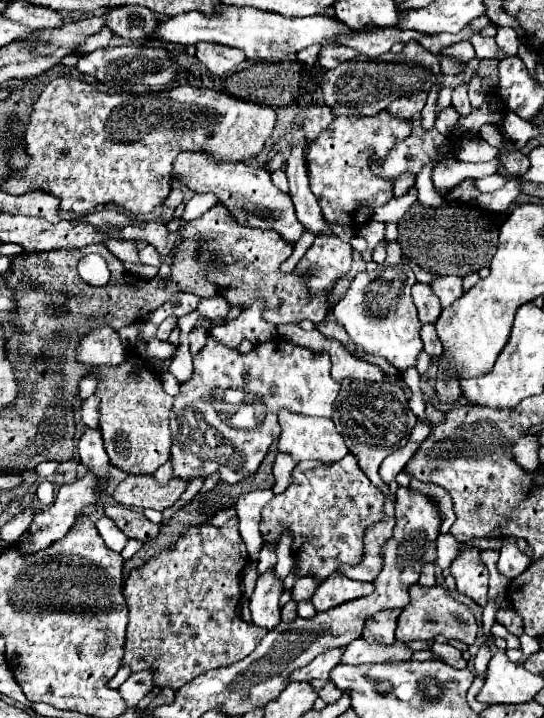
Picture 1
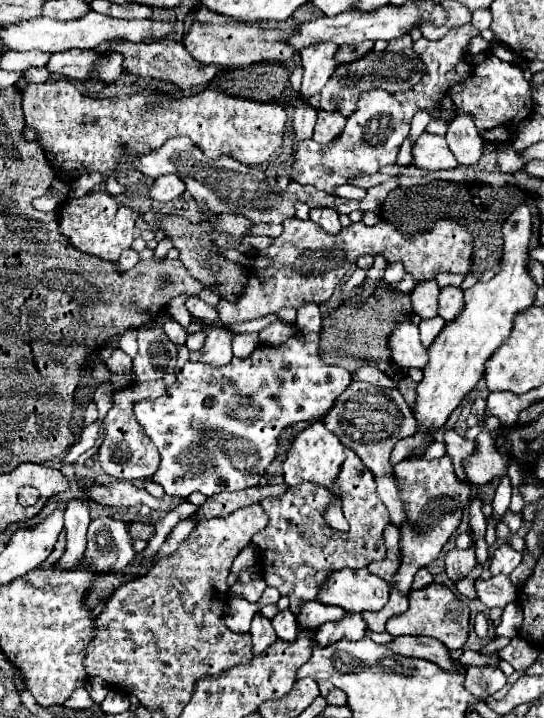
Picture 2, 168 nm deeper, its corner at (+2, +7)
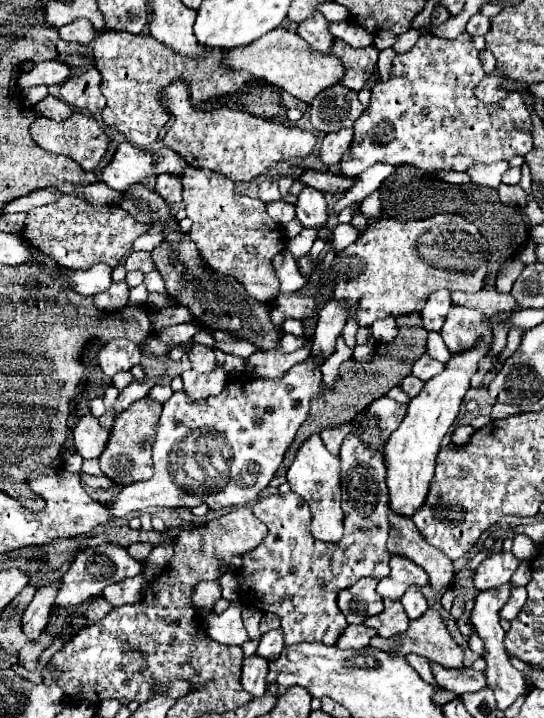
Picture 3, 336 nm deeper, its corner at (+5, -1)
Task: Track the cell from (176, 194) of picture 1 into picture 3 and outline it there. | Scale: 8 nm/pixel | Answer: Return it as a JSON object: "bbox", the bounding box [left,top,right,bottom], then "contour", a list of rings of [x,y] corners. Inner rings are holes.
{"bbox":[156,174,182,204],"contour":[[[160,174],[156,178],[156,192],[168,202],[168,204],[178,204],[182,202],[182,184],[178,176],[168,176]]]}

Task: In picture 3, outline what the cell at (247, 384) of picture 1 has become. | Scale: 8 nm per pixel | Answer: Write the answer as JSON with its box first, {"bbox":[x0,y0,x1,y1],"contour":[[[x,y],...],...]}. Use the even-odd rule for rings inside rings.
{"bbox":[108,358,322,520],"contour":[[[308,358],[278,380],[242,378],[228,382],[222,394],[198,404],[188,402],[184,392],[172,394],[156,428],[154,474],[122,490],[108,506],[112,520],[146,508],[208,504],[210,510],[222,510],[252,502],[280,468],[284,452],[308,418],[312,398],[322,394],[320,382],[320,368],[314,366],[314,358]]]}

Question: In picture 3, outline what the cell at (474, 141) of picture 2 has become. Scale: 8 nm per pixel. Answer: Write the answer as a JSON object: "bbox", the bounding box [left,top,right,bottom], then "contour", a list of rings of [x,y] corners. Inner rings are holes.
{"bbox":[468,162,508,188],"contour":[[[494,162],[494,164],[474,164],[468,174],[472,176],[472,182],[482,184],[482,186],[490,186],[490,188],[498,188],[500,186],[500,178],[502,174],[508,170],[508,162]]]}

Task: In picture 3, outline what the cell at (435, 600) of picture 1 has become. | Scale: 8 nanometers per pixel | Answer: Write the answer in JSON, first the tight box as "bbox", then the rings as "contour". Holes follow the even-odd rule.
{"bbox":[370,610,462,668],"contour":[[[426,610],[424,616],[420,616],[418,620],[412,620],[410,622],[410,628],[406,630],[406,634],[402,634],[400,638],[382,638],[382,636],[374,636],[370,640],[370,646],[372,648],[378,648],[378,650],[384,650],[388,654],[394,654],[394,656],[406,656],[406,654],[418,654],[418,656],[424,656],[426,660],[430,662],[436,662],[436,664],[442,664],[444,668],[462,668],[462,650],[460,646],[456,646],[456,642],[452,640],[452,636],[448,634],[444,622],[440,620],[438,612],[436,610]]]}

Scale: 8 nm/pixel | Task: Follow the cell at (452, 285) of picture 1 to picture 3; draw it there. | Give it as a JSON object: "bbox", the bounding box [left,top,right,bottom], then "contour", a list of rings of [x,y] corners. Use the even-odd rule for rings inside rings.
{"bbox":[440,306,492,354],"contour":[[[452,306],[440,334],[452,354],[476,348],[476,344],[480,344],[482,340],[492,346],[492,330],[488,320],[484,320],[482,312],[472,308]]]}

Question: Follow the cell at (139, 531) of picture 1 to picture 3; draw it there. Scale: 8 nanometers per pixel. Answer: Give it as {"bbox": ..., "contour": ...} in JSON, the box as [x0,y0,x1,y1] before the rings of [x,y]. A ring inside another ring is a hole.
{"bbox":[128,544,152,562],"contour":[[[132,544],[130,548],[128,548],[128,554],[132,556],[132,558],[136,558],[136,560],[140,560],[140,562],[144,562],[144,558],[148,558],[148,554],[152,552],[152,544]]]}

